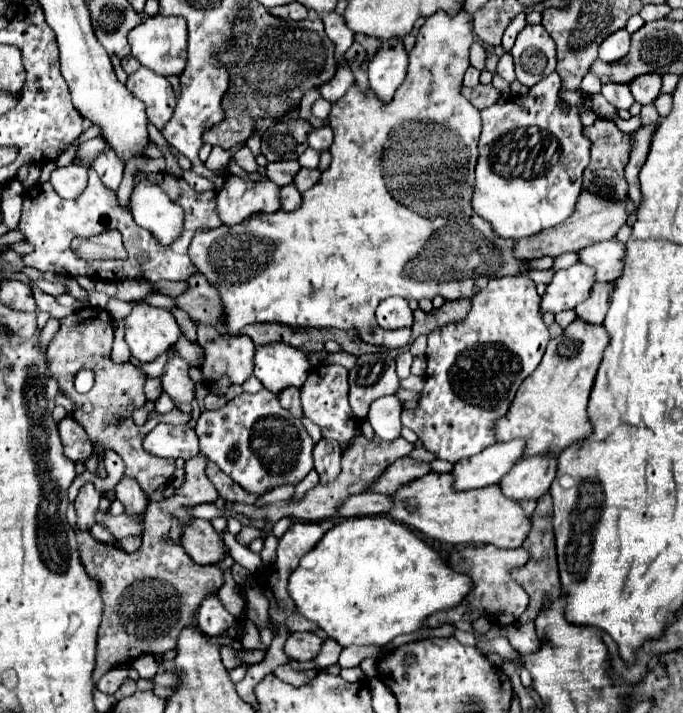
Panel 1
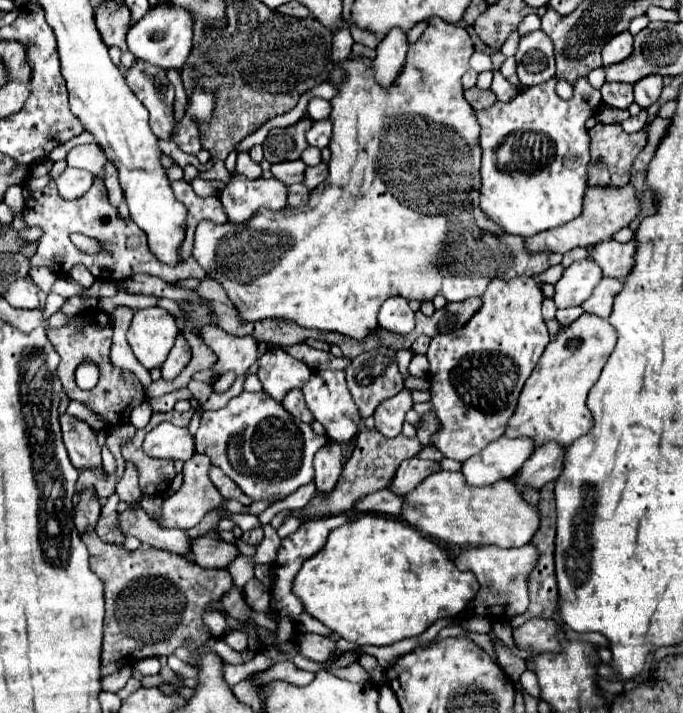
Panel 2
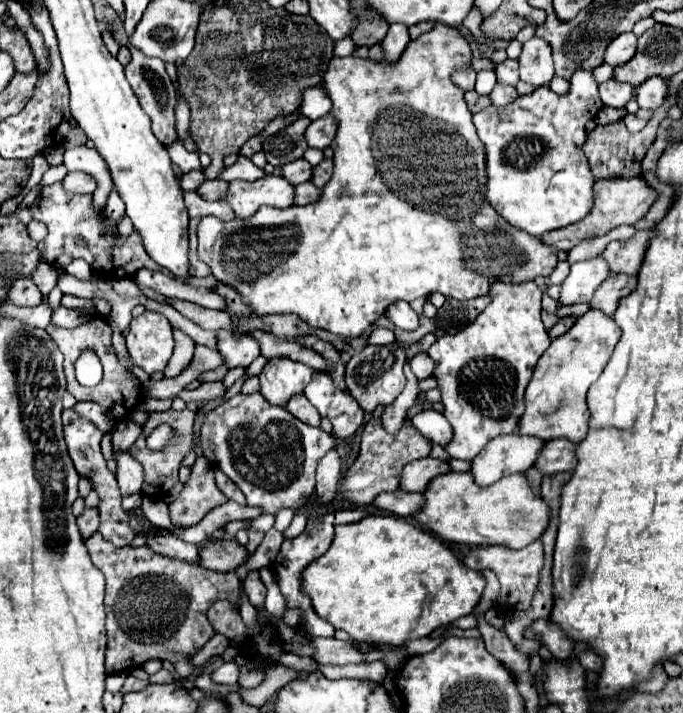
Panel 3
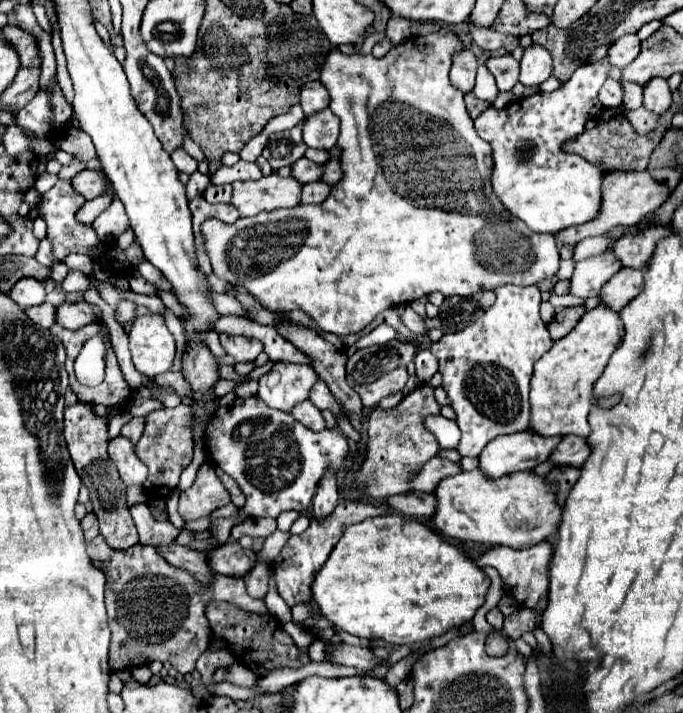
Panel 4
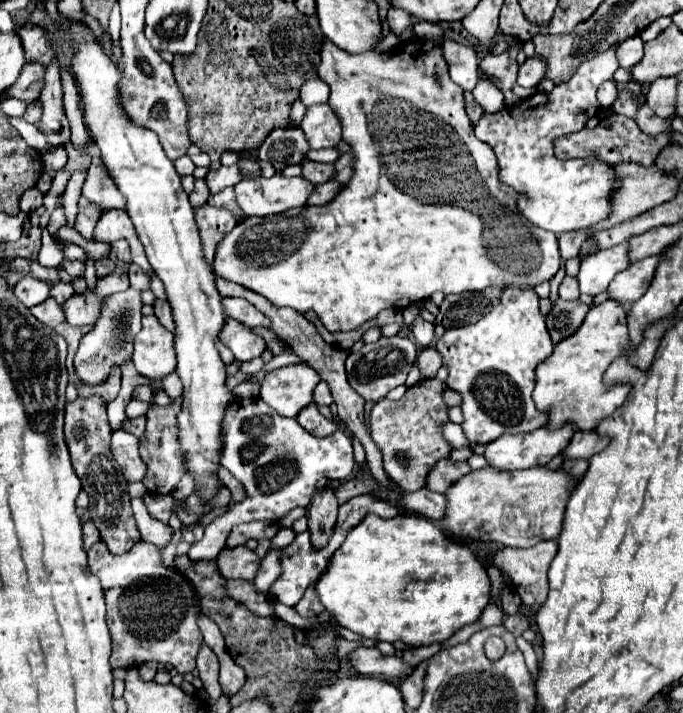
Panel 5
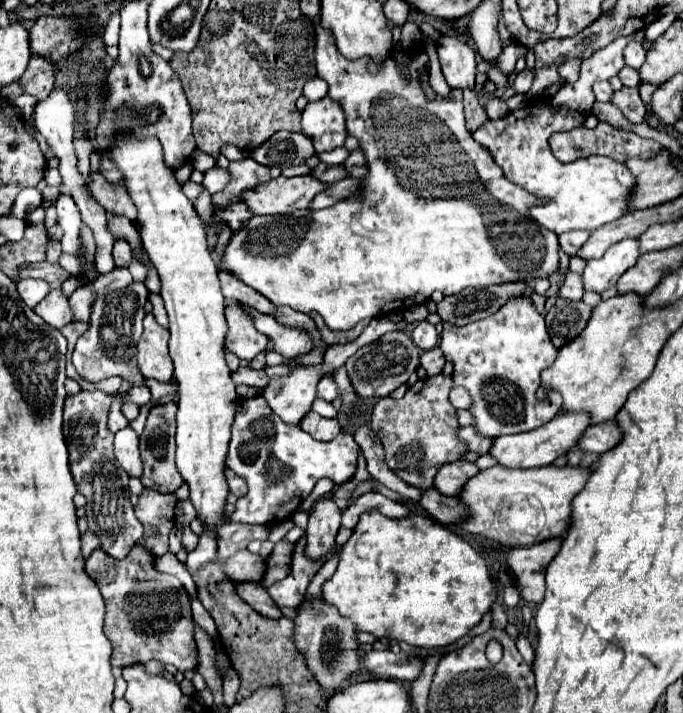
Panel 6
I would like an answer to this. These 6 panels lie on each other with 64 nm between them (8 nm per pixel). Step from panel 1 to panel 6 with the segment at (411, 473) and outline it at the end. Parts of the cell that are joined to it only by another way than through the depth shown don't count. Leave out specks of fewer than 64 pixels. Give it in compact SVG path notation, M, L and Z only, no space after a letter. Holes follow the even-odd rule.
M466 460L444 464L434 480L434 488L446 496L456 496L466 486L466 480L470 480L470 476L474 476L478 472L480 472L480 468Z

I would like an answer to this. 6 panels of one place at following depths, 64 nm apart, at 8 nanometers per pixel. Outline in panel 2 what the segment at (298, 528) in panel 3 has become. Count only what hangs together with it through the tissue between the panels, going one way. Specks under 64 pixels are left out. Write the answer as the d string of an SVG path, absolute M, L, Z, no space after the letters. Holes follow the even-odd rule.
M292 514L280 528L278 528L278 536L280 538L286 538L286 536L290 536L294 530L298 530L300 528L300 524L302 524L302 518L300 516L296 516L296 514Z

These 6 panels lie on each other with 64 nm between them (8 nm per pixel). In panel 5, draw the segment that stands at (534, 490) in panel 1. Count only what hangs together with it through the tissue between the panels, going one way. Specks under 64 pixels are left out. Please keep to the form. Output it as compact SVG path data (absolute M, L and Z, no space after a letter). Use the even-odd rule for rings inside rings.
M596 430L576 432L566 450L562 452L566 458L592 458L608 446L608 436L600 436Z

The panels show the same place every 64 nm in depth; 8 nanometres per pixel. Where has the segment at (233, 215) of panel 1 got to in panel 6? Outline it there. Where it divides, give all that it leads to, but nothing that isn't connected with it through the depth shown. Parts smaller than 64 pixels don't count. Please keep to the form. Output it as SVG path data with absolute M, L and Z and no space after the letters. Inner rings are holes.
M280 176L246 192L244 200L254 214L290 214L294 210L310 208L312 198L326 188L328 184L322 184L314 176Z

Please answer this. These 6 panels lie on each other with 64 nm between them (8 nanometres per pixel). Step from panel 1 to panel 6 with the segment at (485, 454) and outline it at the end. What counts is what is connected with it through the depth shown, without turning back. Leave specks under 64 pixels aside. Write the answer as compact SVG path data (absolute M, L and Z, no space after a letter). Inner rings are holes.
M564 412L564 414L558 414L554 420L550 420L548 424L544 424L538 430L530 430L530 432L522 432L522 434L510 434L510 436L496 438L490 454L498 460L498 464L508 466L508 468L538 468L538 466L548 466L560 454L570 452L578 444L578 436L582 436L582 432L586 432L586 428L590 424L592 422L590 422L590 416L586 416L586 412Z

